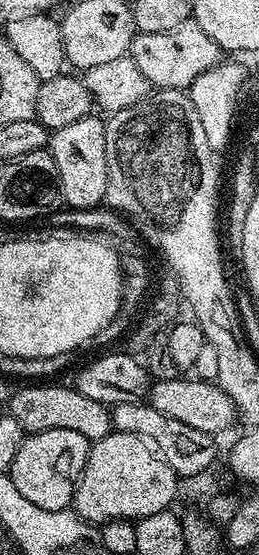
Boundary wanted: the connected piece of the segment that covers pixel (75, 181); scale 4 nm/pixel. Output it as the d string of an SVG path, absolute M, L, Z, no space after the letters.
M97 116L80 118L67 128L52 131L47 149L59 168L61 197L66 207L74 210L91 210L100 207L107 192L107 140L105 122Z

